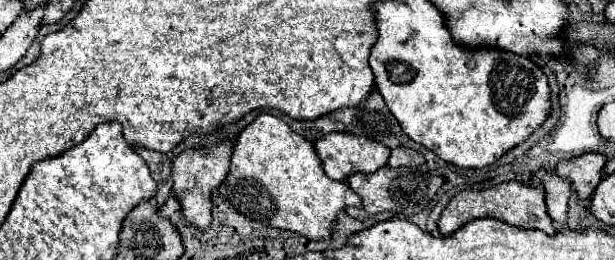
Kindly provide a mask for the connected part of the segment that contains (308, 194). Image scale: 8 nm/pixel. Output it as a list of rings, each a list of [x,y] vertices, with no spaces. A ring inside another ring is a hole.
[[[258,114],[252,124],[248,124],[236,138],[232,164],[226,180],[220,184],[218,192],[230,202],[230,206],[244,214],[250,220],[262,222],[272,228],[282,228],[290,232],[298,232],[300,236],[314,238],[314,240],[330,240],[330,226],[336,222],[338,212],[346,206],[362,206],[362,200],[346,182],[336,182],[328,178],[322,170],[322,164],[314,152],[314,146],[290,130],[286,122],[272,114]]]

